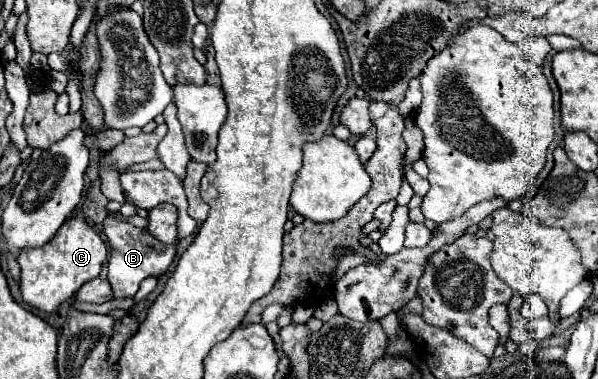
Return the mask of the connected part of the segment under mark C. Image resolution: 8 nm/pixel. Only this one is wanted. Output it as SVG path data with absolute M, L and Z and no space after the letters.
M78 217L66 219L66 223L58 229L54 239L44 247L26 247L18 255L18 263L22 269L20 275L20 291L26 303L40 311L56 311L60 303L74 297L74 293L90 279L98 277L102 271L102 263L108 257L108 249L100 235Z

